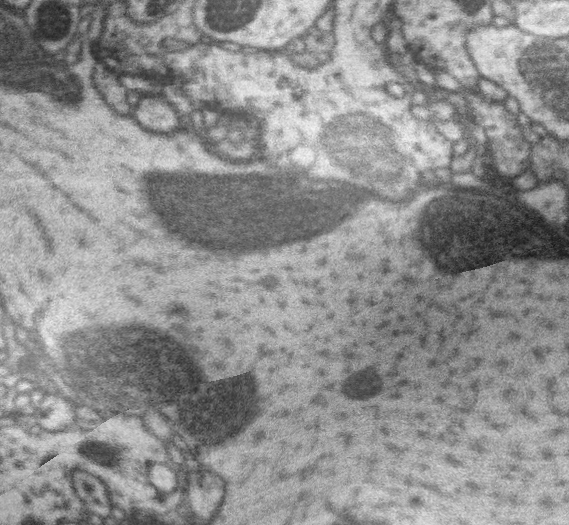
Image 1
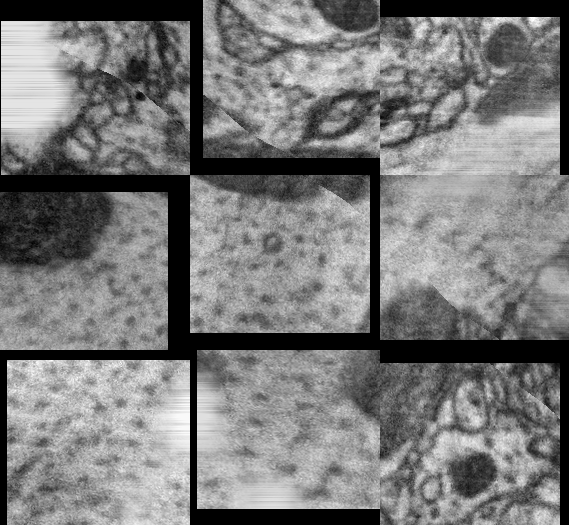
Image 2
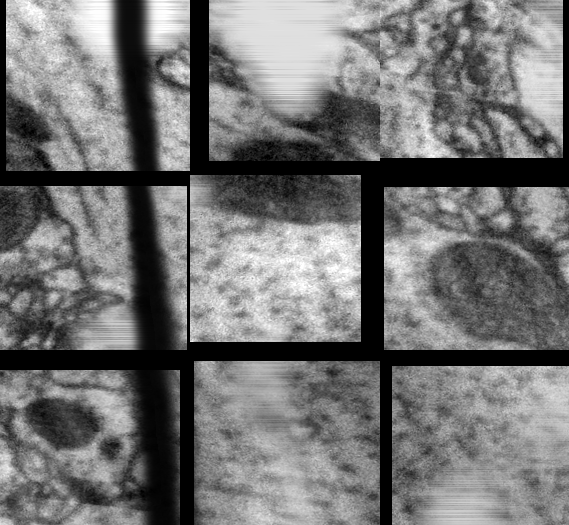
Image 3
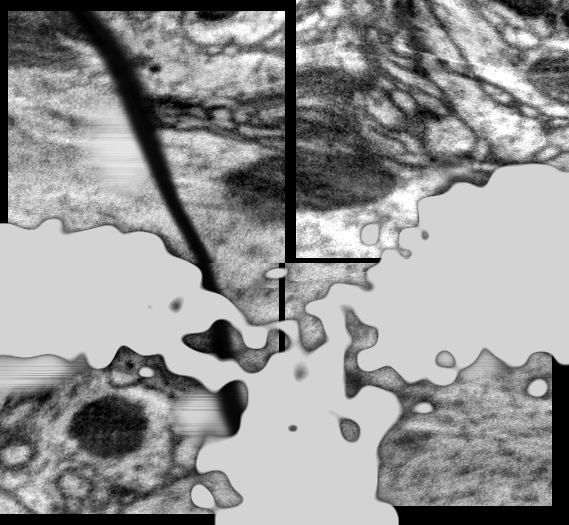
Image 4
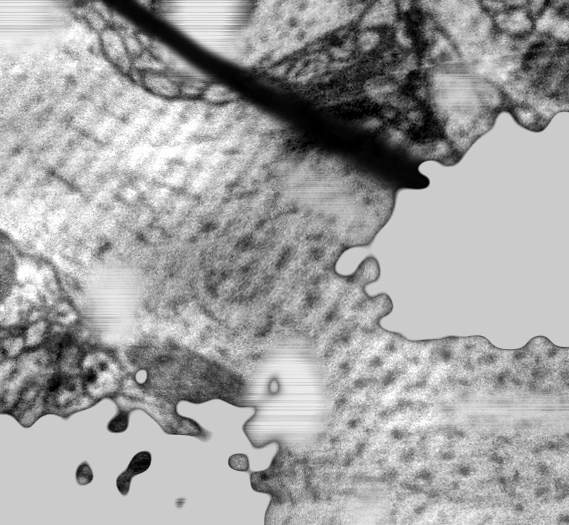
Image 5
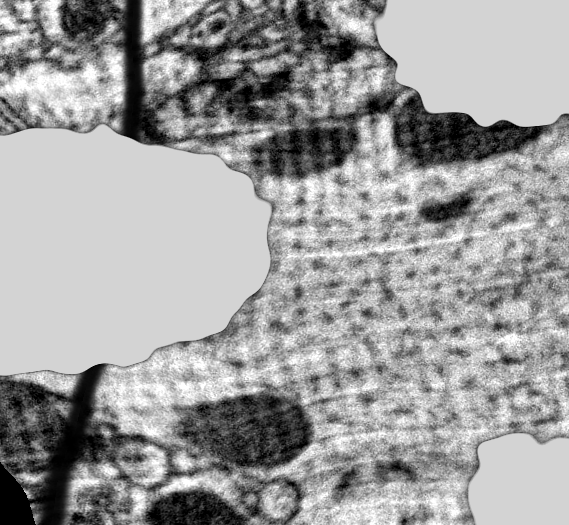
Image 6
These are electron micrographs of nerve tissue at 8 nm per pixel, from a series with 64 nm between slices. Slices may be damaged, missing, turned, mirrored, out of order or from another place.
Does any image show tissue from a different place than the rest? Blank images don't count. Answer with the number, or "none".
none

